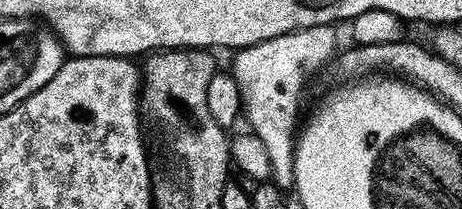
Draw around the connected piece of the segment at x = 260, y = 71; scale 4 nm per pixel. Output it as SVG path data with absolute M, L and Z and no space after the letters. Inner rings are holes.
M335 25L299 29L297 32L274 36L258 44L249 45L232 56L234 59L231 72L241 91L244 120L249 122L251 130L261 143L265 144L265 151L269 154L272 182L282 191L294 188L294 146L304 82L307 74L319 70L330 58L334 58L338 50L337 30Z

